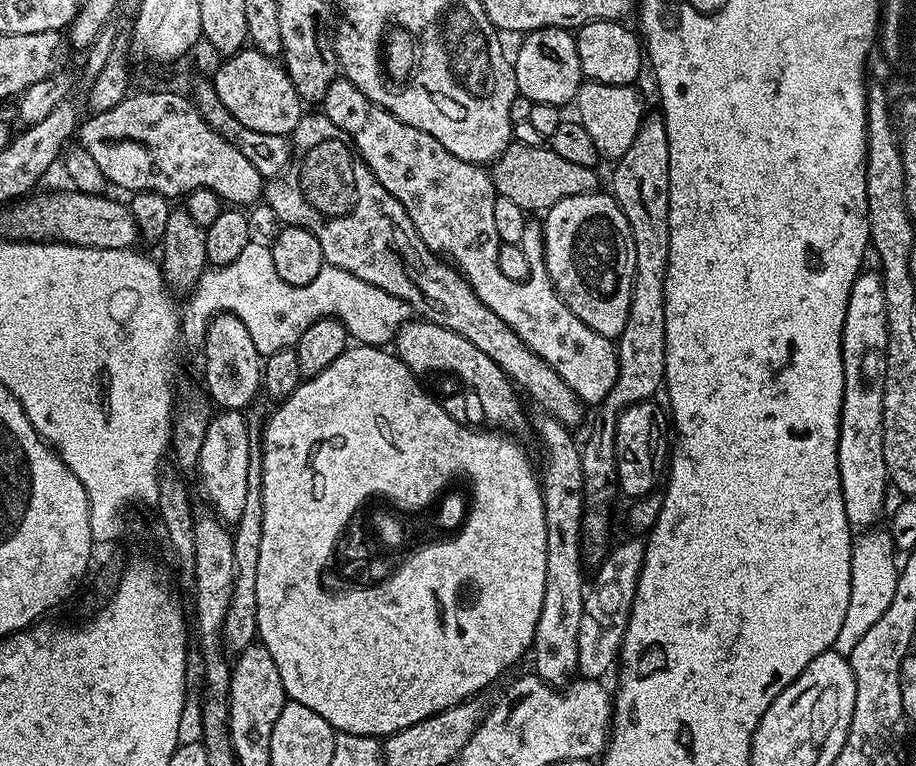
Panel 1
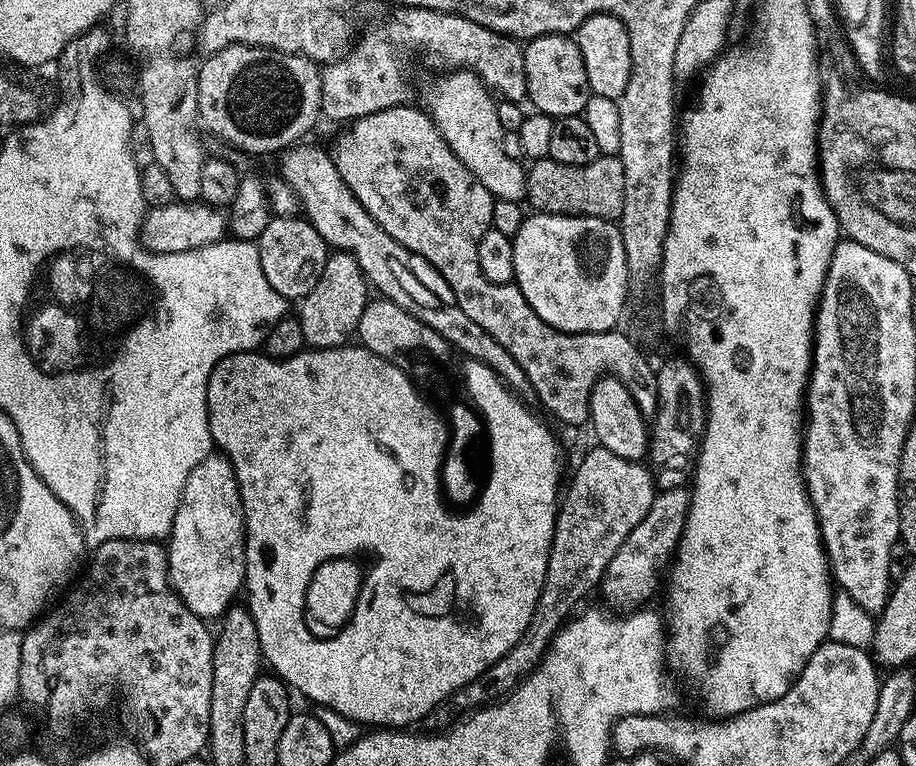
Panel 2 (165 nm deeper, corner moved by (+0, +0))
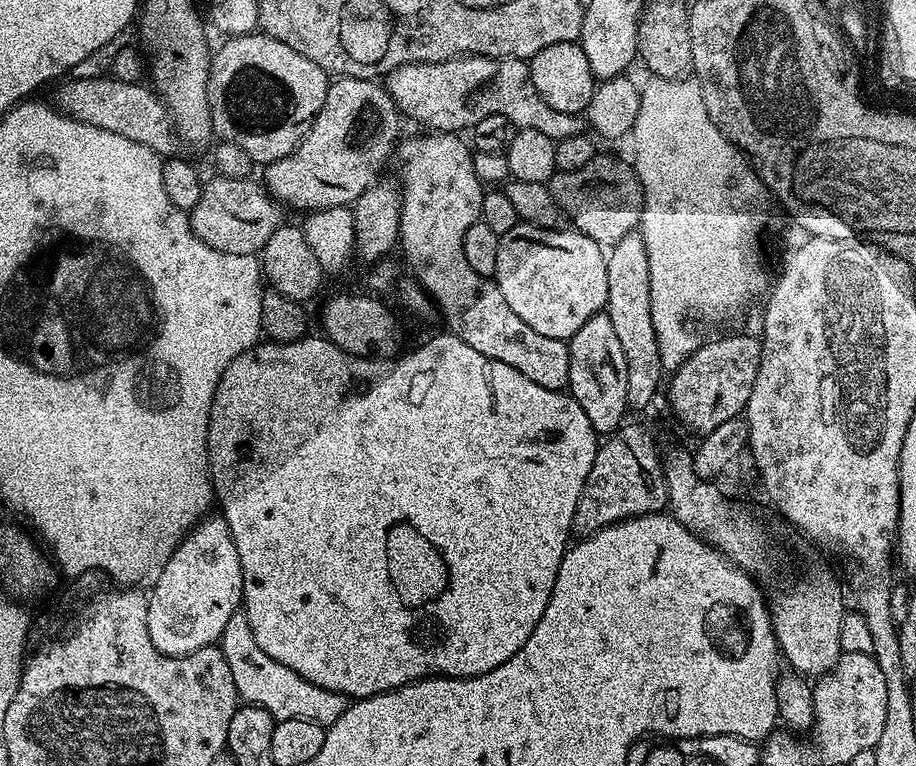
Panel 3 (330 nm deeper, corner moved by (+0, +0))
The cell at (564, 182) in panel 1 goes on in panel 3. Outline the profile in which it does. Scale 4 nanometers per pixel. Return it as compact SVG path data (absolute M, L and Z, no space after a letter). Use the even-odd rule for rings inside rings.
M598 154L582 170L555 171L547 183L554 202L565 217L572 219L571 227L577 232L594 238L601 246L611 246L626 234L640 227L640 215L644 209L644 191L636 169L631 163L616 156Z

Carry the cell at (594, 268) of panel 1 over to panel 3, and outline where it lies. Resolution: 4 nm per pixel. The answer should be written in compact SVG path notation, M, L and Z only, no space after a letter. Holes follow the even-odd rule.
M517 222L500 237L498 266L494 277L506 306L538 334L571 340L585 322L608 307L605 249L594 238L575 230L539 228Z

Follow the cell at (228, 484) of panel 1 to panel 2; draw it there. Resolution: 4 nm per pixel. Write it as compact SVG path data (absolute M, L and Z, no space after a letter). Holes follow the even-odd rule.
M210 455L190 470L166 551L168 583L180 601L195 616L223 617L244 587L244 511L234 470L224 455Z

